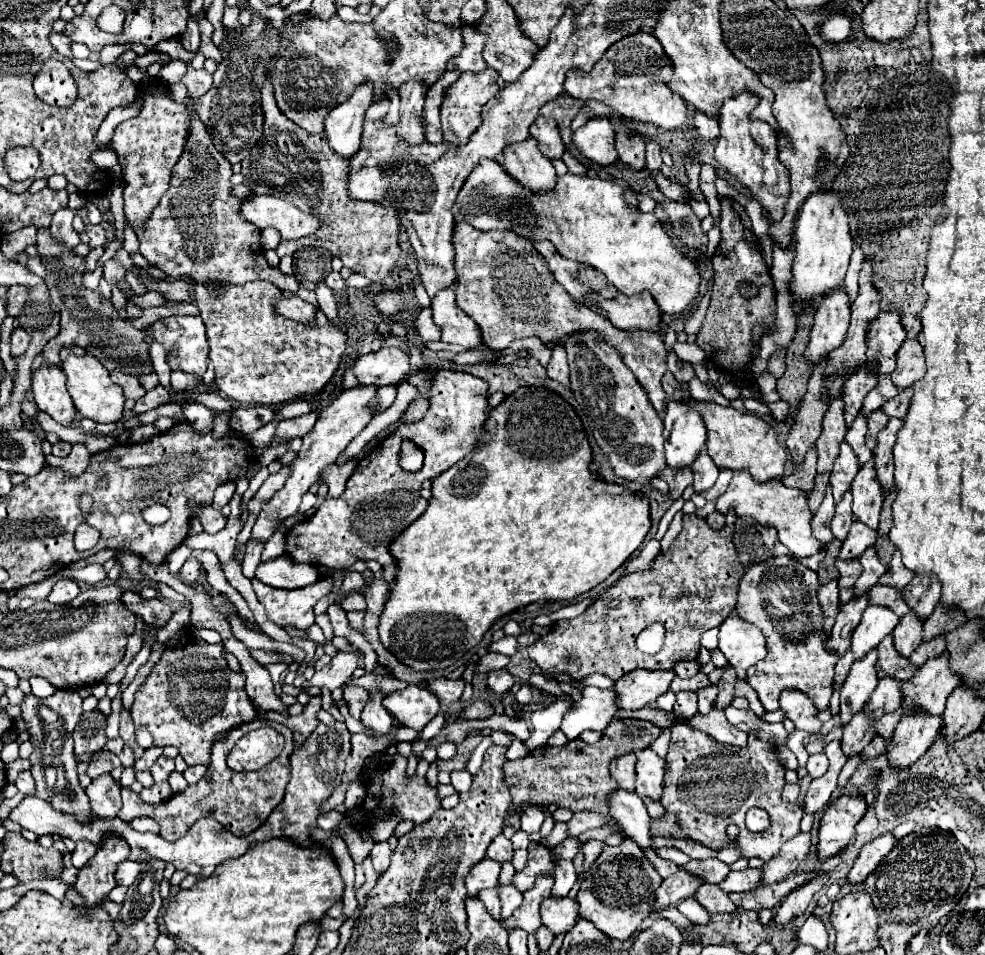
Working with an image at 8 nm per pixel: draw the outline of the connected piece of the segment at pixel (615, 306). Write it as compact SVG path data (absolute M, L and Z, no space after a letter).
M640 292L634 296L618 294L612 300L604 300L598 294L592 294L592 300L598 308L602 308L608 316L608 320L626 332L646 330L646 332L658 332L662 322L662 312L658 304L652 300L650 292Z

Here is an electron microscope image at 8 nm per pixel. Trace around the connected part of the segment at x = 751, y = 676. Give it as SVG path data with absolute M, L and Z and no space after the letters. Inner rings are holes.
M772 556L772 560L766 560L760 564L746 564L746 572L744 572L744 576L740 580L740 588L738 588L736 614L742 620L760 628L766 636L768 656L760 664L752 666L748 670L748 678L746 678L748 684L758 692L758 698L760 698L762 706L766 708L766 712L778 710L780 692L788 690L788 688L804 692L818 710L828 708L828 700L834 690L834 666L840 656L836 656L836 652L828 652L828 648L826 648L828 636L822 630L824 612L816 598L818 588L820 588L818 574L792 556Z

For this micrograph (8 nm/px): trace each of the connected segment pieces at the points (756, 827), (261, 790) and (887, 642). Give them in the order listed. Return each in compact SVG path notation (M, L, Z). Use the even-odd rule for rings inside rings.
M752 808L746 814L746 826L752 832L762 832L762 830L766 830L770 826L770 818L762 808Z
M256 718L250 724L238 726L222 742L212 746L212 764L208 764L208 770L206 770L204 778L198 784L190 784L184 792L174 794L168 800L152 806L152 804L144 804L140 800L140 796L134 794L130 788L122 788L122 802L124 802L124 806L118 812L118 818L124 820L124 822L130 822L136 816L150 816L150 818L154 818L160 824L160 836L164 840L178 840L178 838L182 838L196 820L208 818L208 816L214 818L216 822L220 822L234 836L246 836L252 830L256 830L268 818L268 812L272 812L274 806L280 804L280 800L284 796L284 788L286 788L286 784L290 780L288 778L288 774L290 774L288 772L288 756L290 756L292 750L294 750L294 742L292 742L292 734L290 734L288 728L284 728L282 724L276 724L276 722L268 722L268 720ZM264 726L272 726L280 734L284 734L286 744L284 744L282 754L278 758L274 758L268 764L268 768L262 768L262 770L256 770L256 772L236 772L236 770L228 768L226 758L228 758L230 750L234 748L236 740L242 734L246 734L248 730L256 730L256 728L264 728Z
M888 634L882 640L882 644L878 644L876 668L878 668L880 678L886 674L886 676L892 676L898 680L910 680L920 670L914 664L910 664L910 660L904 660L904 656L896 654L896 648L892 644L892 634Z

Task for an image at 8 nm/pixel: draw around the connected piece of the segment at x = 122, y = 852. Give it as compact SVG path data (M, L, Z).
M108 836L104 844L98 844L98 850L92 862L84 864L78 870L78 880L74 888L88 900L88 906L96 906L108 892L116 886L114 872L116 866L128 858L128 846L118 836Z

